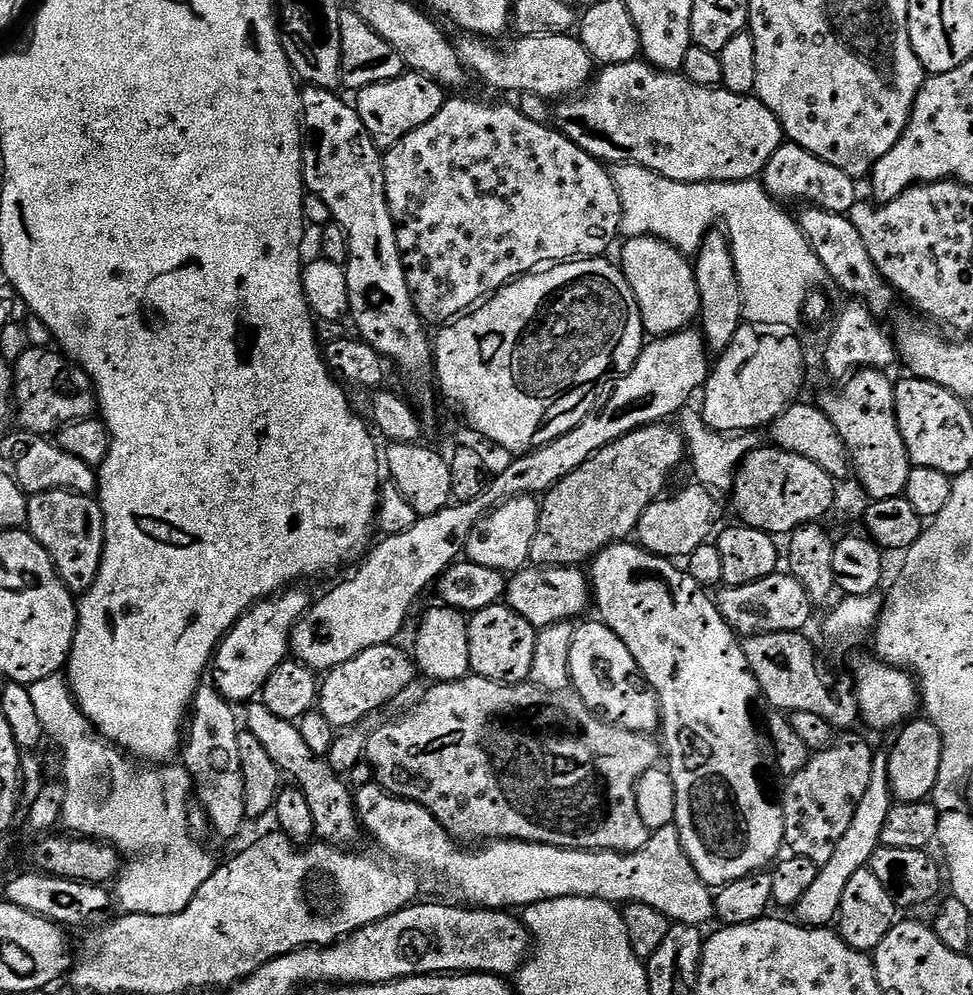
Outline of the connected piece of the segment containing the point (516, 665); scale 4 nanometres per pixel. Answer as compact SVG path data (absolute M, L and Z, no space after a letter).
M504 602L471 613L468 622L471 675L499 684L525 683L530 677L530 666L534 662L537 631L533 624L522 618L522 614L518 614Z

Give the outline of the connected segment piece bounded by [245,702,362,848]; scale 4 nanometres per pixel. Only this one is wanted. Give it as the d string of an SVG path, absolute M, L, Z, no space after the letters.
M262 702L249 703L245 711L248 720L247 731L262 743L266 754L273 759L281 773L285 777L294 776L295 785L306 794L306 802L310 805L310 814L314 819L315 837L323 843L331 844L332 847L348 848L355 845L352 843L362 836L362 825L356 812L355 795L349 785L332 771L327 761L313 754L293 721L271 714Z

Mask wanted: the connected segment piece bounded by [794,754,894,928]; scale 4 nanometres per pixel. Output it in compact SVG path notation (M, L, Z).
M876 754L874 755L874 770L870 770L870 786L866 786L866 795L862 797L862 802L858 805L858 810L854 814L853 820L850 821L850 826L847 828L842 842L838 842L836 856L830 858L830 862L819 865L810 890L806 890L806 894L802 894L802 898L796 904L795 919L804 927L826 928L839 917L842 893L846 891L850 878L854 878L854 874L858 874L858 870L867 868L874 850L880 848L882 826L886 826L886 814L890 814L893 803L888 756Z

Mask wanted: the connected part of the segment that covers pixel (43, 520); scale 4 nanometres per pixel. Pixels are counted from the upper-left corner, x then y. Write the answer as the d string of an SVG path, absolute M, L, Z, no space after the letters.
M62 490L29 496L26 528L50 554L69 592L83 594L92 589L104 553L104 515L99 499Z

